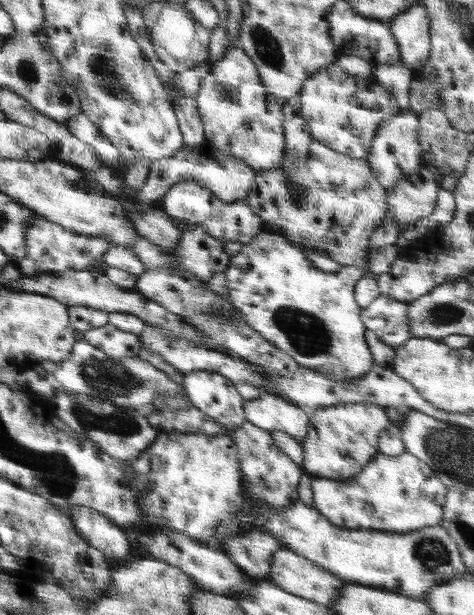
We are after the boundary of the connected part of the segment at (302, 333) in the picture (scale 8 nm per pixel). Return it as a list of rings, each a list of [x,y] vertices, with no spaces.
[[[388,214],[370,235],[367,254],[360,267],[344,266],[338,272],[321,272],[308,261],[304,248],[280,234],[262,230],[252,241],[243,243],[240,252],[231,258],[225,272],[231,304],[244,315],[248,326],[288,353],[298,365],[330,375],[333,379],[359,379],[371,371],[375,362],[365,339],[367,328],[361,319],[361,308],[354,298],[355,286],[370,268],[369,252],[378,247],[396,245],[403,231],[397,220]]]

